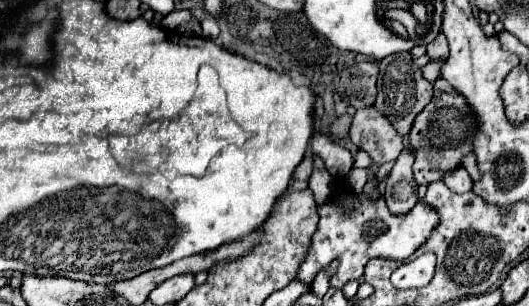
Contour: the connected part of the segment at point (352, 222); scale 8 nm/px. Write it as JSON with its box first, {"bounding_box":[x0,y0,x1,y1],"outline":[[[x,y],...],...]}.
{"bounding_box":[297,189,439,289],"outline":[[[337,189],[335,197],[319,207],[319,217],[321,217],[319,227],[313,235],[309,255],[307,255],[305,263],[301,263],[301,269],[297,273],[297,279],[305,281],[305,283],[311,283],[313,277],[321,269],[325,269],[333,259],[339,259],[341,263],[337,267],[337,273],[331,277],[331,285],[341,289],[345,283],[361,279],[365,263],[373,257],[387,257],[387,259],[399,259],[399,261],[407,259],[431,237],[431,233],[439,225],[439,213],[423,201],[419,201],[409,213],[397,217],[397,215],[389,213],[383,197],[369,199],[363,193],[357,195],[353,211],[349,215],[345,215],[339,207],[341,205],[339,197],[343,193],[345,191]]]}

